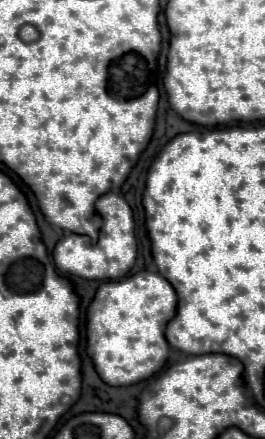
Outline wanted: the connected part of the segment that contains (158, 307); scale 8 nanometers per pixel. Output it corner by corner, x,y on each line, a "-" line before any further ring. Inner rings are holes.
138,272
124,280
104,282
86,310
86,352
98,376
110,386
130,386
160,372
168,358
164,328
176,314
176,292
156,272

